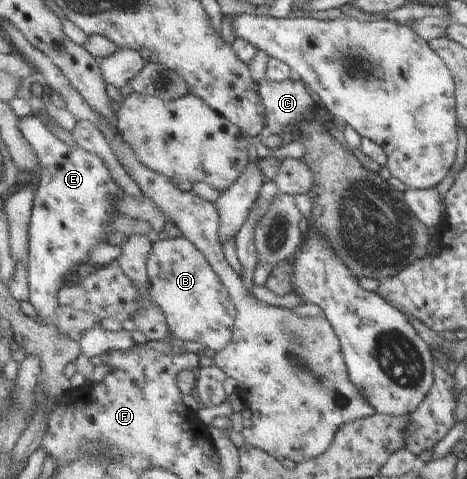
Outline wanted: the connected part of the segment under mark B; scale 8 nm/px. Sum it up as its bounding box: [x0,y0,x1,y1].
[147,238,238,353]

